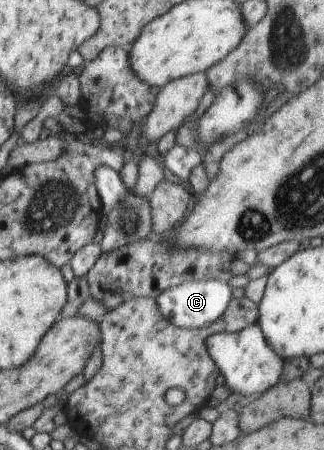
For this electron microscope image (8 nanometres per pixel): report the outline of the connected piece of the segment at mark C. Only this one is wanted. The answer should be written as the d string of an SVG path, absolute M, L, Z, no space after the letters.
M201 279L183 282L181 285L161 291L156 297L160 314L174 326L180 328L200 328L222 316L233 299L232 289L222 280Z

